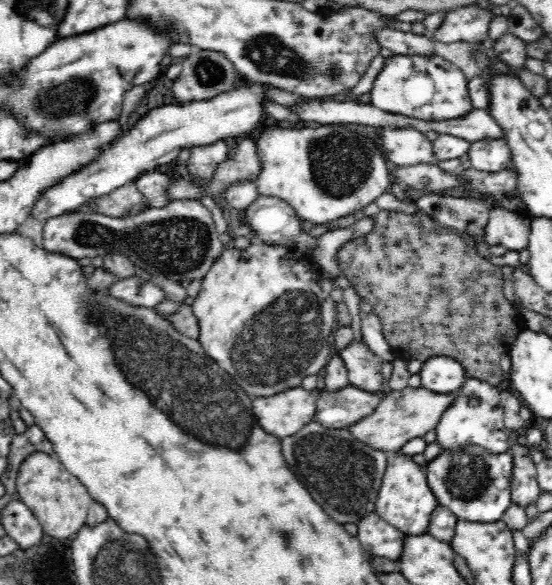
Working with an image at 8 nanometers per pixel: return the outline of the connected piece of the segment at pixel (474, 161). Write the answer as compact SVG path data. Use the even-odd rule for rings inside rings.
M503 138L470 143L468 156L471 167L481 172L499 172L509 168L512 161L512 152Z

